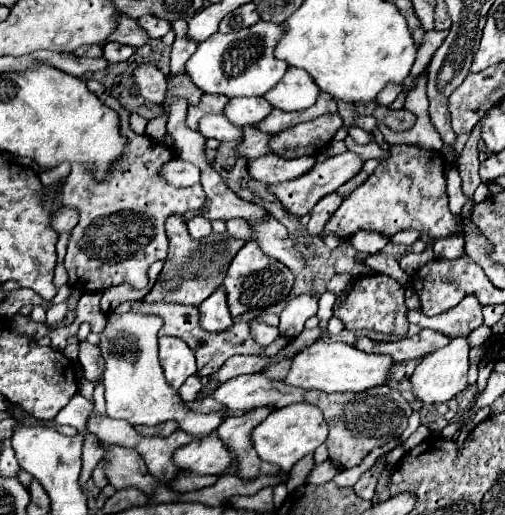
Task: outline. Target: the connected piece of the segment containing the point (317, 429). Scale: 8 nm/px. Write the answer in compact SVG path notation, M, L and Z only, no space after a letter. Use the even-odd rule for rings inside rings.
M291 404L281 410L273 410L251 434L255 450L261 460L277 464L281 470L291 470L297 460L307 454L313 454L327 438L327 424L321 410L313 404Z

